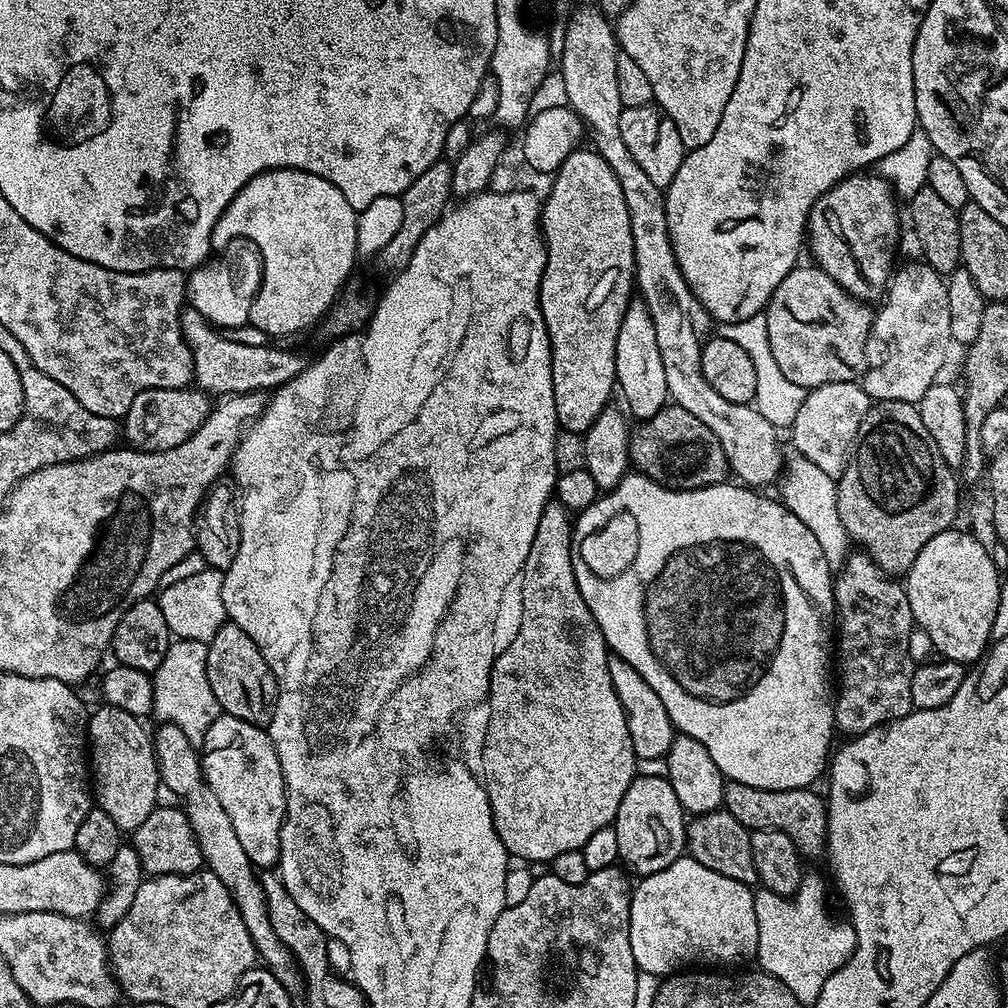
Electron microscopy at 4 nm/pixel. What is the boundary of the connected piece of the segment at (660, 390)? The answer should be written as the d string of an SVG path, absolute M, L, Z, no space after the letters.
M634 298L628 304L619 326L617 345L615 347L615 376L620 394L626 400L625 409L637 421L649 420L669 401L666 386L666 370L659 357L658 342L650 312L646 310L643 300Z

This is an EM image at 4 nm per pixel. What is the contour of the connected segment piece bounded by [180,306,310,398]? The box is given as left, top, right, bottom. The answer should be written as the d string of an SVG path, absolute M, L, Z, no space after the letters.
M189 306L180 313L180 331L192 348L195 387L209 394L217 392L220 398L229 394L283 388L286 382L305 372L310 363L309 357L288 348L267 348L264 344L243 344L240 340L231 340L228 337L231 335L217 330L198 310Z

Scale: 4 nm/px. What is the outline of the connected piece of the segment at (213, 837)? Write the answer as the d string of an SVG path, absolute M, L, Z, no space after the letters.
M161 723L160 729L154 732L154 747L156 749L156 765L160 768L160 783L178 795L184 796L182 807L188 816L190 826L198 838L198 846L204 855L204 863L207 871L212 872L218 878L221 889L228 893L239 910L242 922L250 934L250 938L256 947L257 957L262 961L263 967L278 978L284 989L299 989L302 984L302 976L298 971L298 965L292 958L292 951L282 946L282 940L274 934L274 928L270 926L269 915L266 914L266 898L260 886L260 880L252 867L250 858L246 858L246 850L242 850L238 842L238 834L234 834L234 825L222 810L222 802L218 802L214 790L206 782L202 767L202 756L197 745L178 726Z

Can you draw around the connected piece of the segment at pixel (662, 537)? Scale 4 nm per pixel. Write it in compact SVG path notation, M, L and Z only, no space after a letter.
M629 471L616 488L597 496L594 503L586 506L586 510L575 517L572 529L572 565L578 590L586 606L590 606L590 614L594 614L611 655L634 666L634 670L638 670L638 674L650 682L654 694L662 698L662 706L666 706L666 714L670 714L670 722L677 733L698 738L698 742L710 750L714 766L718 766L720 773L728 780L746 782L746 786L758 786L762 790L794 790L815 785L819 776L821 779L833 747L836 705L834 680L828 677L828 651L834 648L834 570L826 562L826 554L822 554L818 538L814 538L814 534L810 534L804 523L779 499L771 500L764 494L763 491L736 482L683 490L665 488L641 472Z

